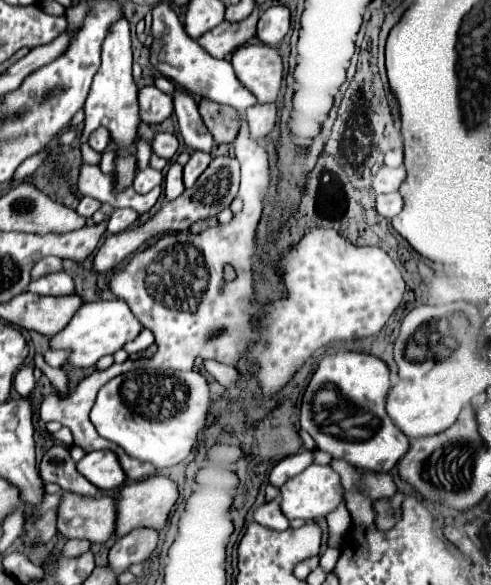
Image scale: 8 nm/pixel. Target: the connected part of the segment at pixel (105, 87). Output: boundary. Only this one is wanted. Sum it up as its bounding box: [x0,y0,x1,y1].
[81,17,140,191]

